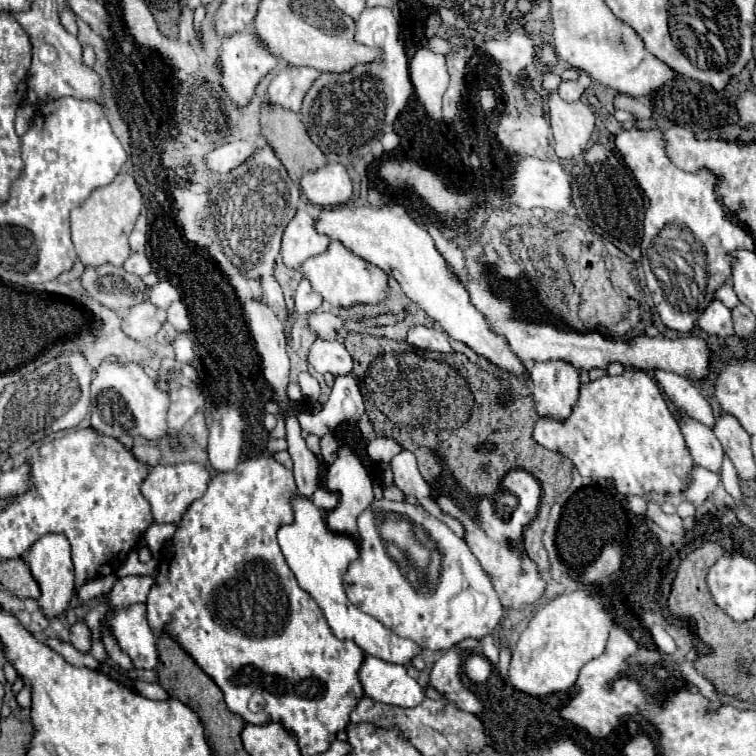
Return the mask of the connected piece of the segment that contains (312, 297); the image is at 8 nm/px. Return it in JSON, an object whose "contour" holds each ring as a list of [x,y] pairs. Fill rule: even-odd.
{"contour":[[[303,279],[299,283],[299,289],[297,289],[297,295],[295,295],[295,309],[291,315],[303,315],[303,313],[311,313],[315,309],[319,309],[319,305],[323,303],[323,297],[313,291],[311,283],[307,279]]]}

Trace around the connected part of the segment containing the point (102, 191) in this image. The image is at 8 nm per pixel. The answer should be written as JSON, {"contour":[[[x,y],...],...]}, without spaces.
{"contour":[[[117,175],[109,185],[97,187],[79,207],[71,211],[71,239],[77,257],[83,265],[99,267],[101,263],[113,263],[121,267],[131,255],[127,237],[141,213],[143,197],[131,175]]]}

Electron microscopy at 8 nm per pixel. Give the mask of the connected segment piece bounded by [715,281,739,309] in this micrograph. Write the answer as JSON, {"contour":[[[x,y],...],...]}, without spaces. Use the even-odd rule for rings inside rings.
{"contour":[[[727,281],[727,283],[723,283],[717,291],[715,291],[715,299],[719,299],[725,307],[729,307],[729,309],[733,309],[737,303],[739,303],[739,299],[737,299],[737,295],[735,295],[735,291],[733,291],[733,287],[731,287],[731,283]]]}

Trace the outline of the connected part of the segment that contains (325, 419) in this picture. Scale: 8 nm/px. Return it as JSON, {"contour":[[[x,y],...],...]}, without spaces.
{"contour":[[[349,373],[335,377],[323,411],[317,415],[299,413],[299,423],[307,433],[323,437],[325,433],[333,433],[341,421],[357,421],[359,417],[365,417],[363,397],[353,373]]]}

